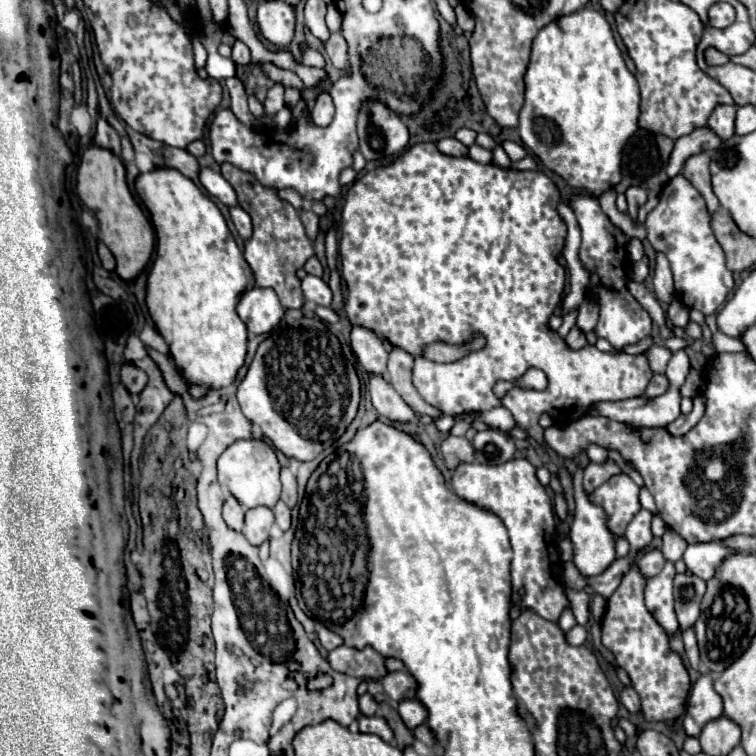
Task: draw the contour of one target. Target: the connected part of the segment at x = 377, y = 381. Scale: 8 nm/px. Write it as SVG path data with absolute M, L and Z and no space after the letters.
M370 374L370 382L368 382L368 390L372 396L372 404L374 408L396 422L410 422L416 418L416 412L398 396L398 392L392 388L392 384L378 374Z

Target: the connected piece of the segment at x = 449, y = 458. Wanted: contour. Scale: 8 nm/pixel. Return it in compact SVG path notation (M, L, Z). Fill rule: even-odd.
M448 436L442 442L440 450L442 450L444 462L450 470L454 470L462 462L472 462L474 460L474 448L464 436Z

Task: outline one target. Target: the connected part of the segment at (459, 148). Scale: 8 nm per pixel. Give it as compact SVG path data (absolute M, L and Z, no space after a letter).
M442 138L438 142L438 150L448 156L466 156L468 154L468 148L464 144L460 144L456 138Z

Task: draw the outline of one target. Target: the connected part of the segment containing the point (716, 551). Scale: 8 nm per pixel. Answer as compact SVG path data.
M708 542L708 544L690 544L682 556L682 560L686 562L688 570L702 578L702 580L710 580L712 572L716 570L716 564L720 564L720 560L724 556L728 556L728 552L734 552L730 548L724 548L716 542Z

